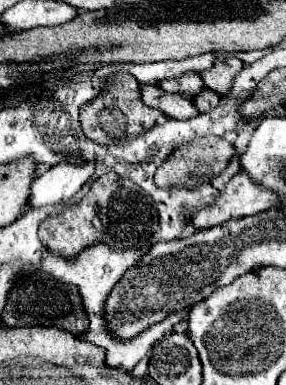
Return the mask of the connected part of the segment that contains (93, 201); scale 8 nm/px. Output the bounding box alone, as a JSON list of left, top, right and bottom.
[40,172,160,258]

